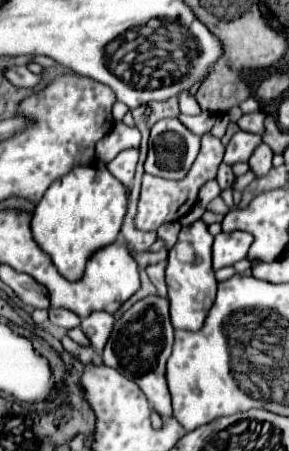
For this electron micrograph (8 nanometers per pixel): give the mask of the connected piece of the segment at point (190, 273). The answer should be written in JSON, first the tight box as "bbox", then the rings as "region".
{"bbox":[166,220,216,330],"region":[[[198,220],[192,226],[184,226],[178,242],[168,252],[166,266],[166,286],[168,286],[168,302],[170,302],[170,318],[176,330],[200,330],[202,322],[214,304],[216,298],[216,278],[212,270],[212,236],[208,226]]]}

